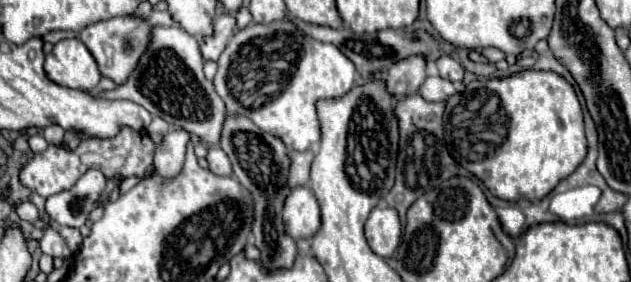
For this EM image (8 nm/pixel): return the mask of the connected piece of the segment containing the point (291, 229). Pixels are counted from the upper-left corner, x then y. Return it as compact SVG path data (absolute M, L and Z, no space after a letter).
M296 186L290 190L284 210L284 228L286 232L298 240L298 238L312 238L320 228L320 208L316 202L316 196L308 186Z

